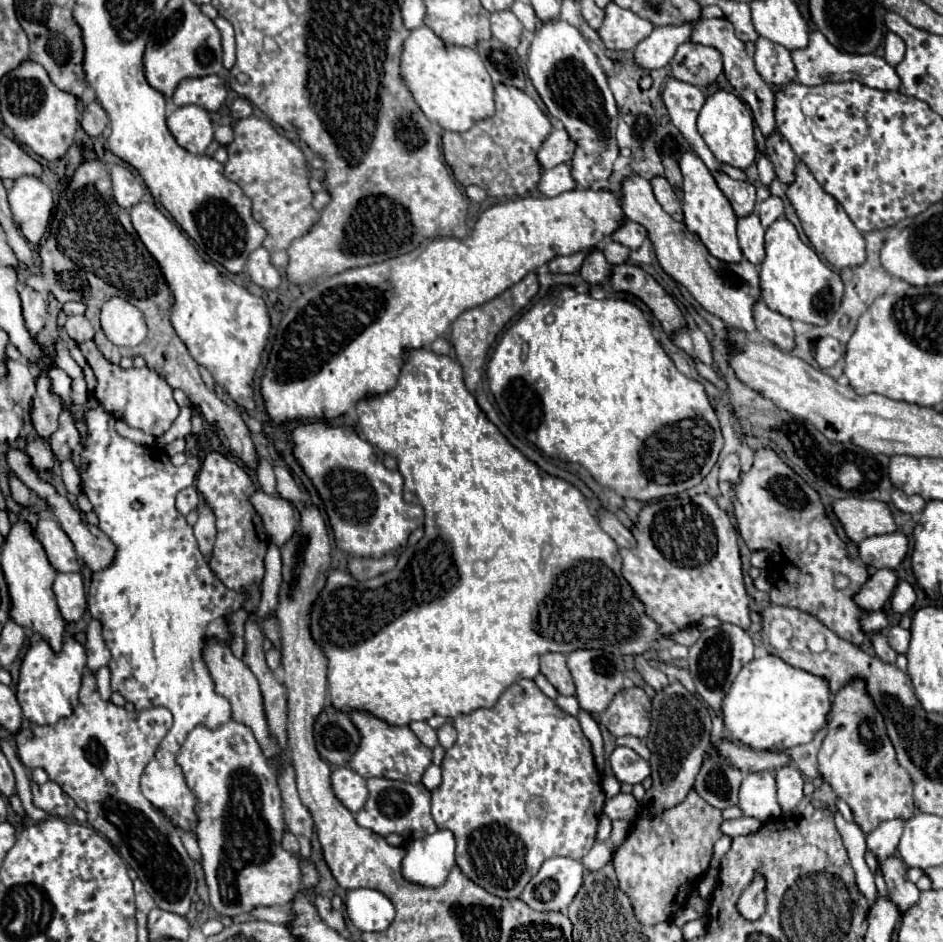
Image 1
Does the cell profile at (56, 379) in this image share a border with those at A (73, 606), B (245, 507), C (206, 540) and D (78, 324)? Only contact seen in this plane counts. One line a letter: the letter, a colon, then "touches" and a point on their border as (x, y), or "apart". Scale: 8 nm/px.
A: touches (85, 600)
B: touches (224, 584)
C: touches (198, 544)
D: apart

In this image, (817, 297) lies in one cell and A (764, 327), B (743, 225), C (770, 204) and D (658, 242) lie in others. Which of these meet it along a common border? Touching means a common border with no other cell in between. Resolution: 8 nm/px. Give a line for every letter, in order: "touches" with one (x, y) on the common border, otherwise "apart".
A: touches (770, 308)
B: touches (764, 248)
C: touches (774, 221)
D: touches (759, 282)

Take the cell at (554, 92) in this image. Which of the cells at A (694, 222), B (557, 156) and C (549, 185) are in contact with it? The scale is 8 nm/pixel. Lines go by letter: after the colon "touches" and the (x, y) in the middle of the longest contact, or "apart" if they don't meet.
A: apart
B: touches (572, 138)
C: touches (572, 175)

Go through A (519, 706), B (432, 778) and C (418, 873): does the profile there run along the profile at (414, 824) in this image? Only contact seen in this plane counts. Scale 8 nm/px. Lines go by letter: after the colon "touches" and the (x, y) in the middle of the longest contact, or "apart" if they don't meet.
A: touches (430, 812)
B: touches (425, 786)
C: touches (423, 836)

